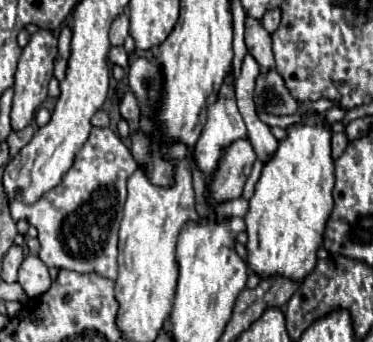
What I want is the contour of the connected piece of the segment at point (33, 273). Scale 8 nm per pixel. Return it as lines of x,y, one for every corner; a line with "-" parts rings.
27,255
23,259
17,281
21,283
29,297
39,297
39,293
45,293
51,287
49,269
37,255

